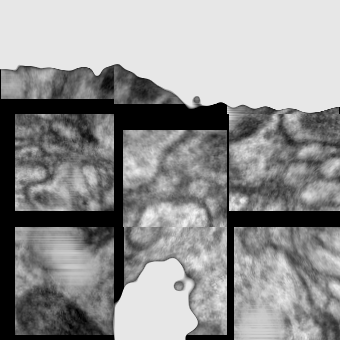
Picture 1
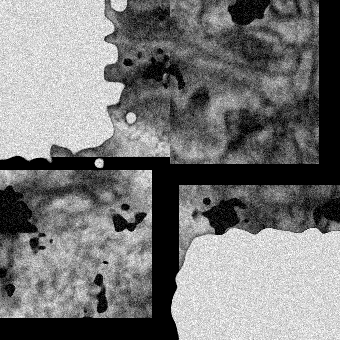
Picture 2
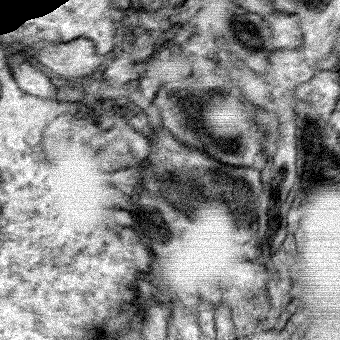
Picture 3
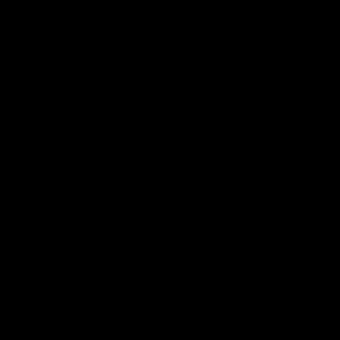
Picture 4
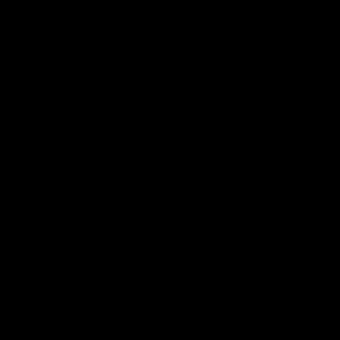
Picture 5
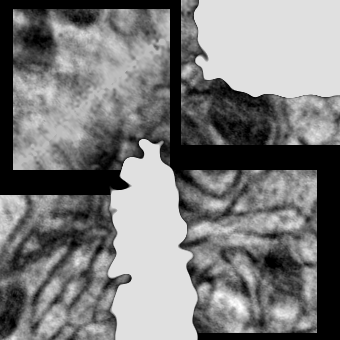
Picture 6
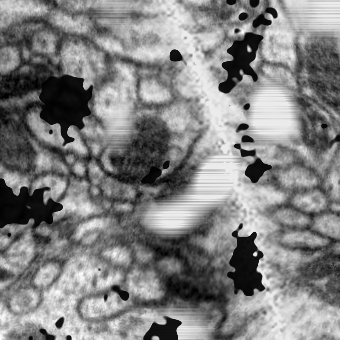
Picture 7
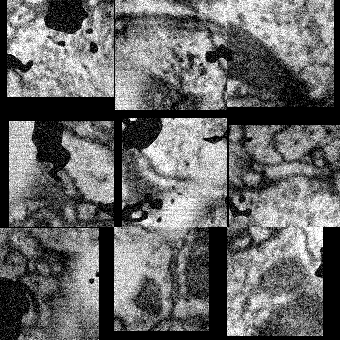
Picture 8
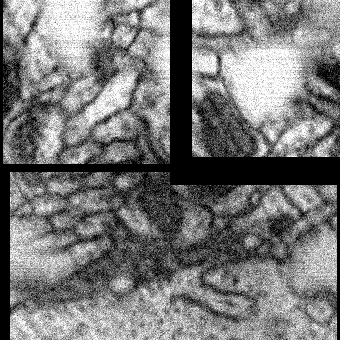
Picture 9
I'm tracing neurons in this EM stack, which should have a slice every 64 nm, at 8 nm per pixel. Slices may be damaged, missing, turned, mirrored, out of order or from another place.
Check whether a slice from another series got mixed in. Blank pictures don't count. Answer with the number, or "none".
8

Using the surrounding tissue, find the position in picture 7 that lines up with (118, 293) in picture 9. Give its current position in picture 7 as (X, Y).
(244, 314)

